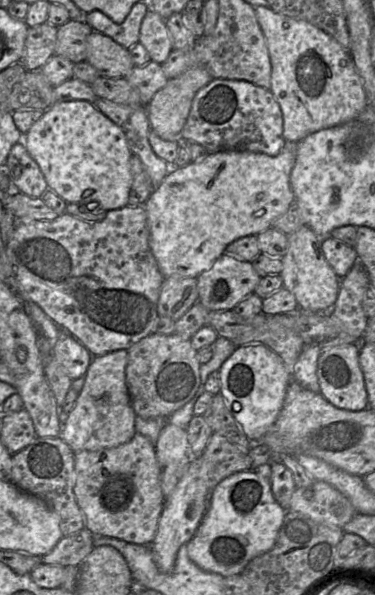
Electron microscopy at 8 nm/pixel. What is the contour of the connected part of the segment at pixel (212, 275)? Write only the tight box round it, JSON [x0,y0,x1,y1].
[197,254,260,310]

